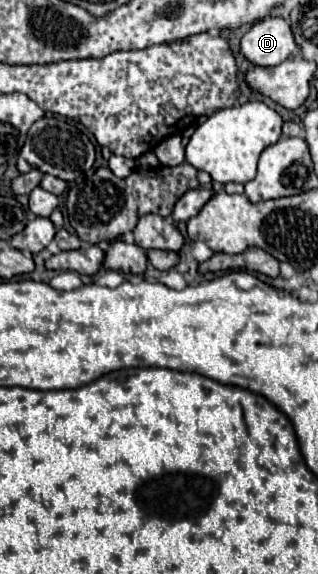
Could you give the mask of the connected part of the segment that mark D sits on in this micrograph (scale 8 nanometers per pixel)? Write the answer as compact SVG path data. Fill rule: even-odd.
M274 16L258 20L240 40L240 54L254 66L278 66L298 52L290 26Z

